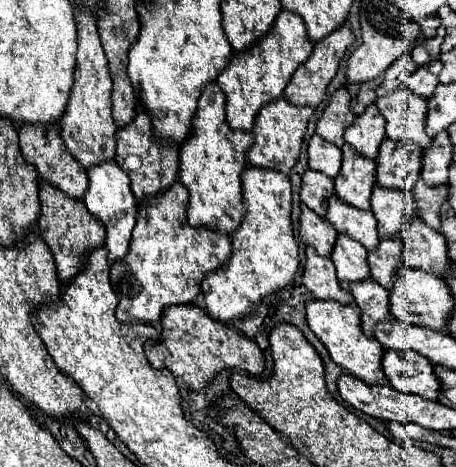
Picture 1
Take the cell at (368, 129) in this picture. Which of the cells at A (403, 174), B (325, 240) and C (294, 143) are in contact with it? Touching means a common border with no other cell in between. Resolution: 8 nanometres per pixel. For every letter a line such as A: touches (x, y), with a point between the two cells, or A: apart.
A: touches (378, 148)
B: apart
C: apart

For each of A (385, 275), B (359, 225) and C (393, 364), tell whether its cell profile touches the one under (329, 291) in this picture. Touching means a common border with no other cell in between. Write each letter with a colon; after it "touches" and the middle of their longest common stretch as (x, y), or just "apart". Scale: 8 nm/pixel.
A: apart
B: apart
C: apart

